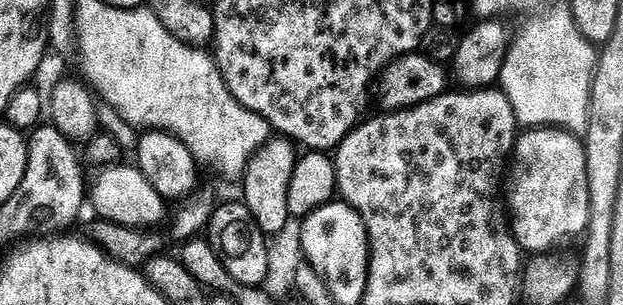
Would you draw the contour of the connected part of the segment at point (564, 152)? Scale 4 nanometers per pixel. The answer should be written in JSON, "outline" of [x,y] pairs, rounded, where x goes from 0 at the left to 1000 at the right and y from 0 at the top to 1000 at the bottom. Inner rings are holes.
{"outline":[[[851,420],[828,449],[828,495],[819,528],[819,626],[812,643],[819,685],[822,777],[848,833],[884,826],[917,774],[936,777],[949,721],[947,584],[942,577],[939,462],[902,420]]]}

